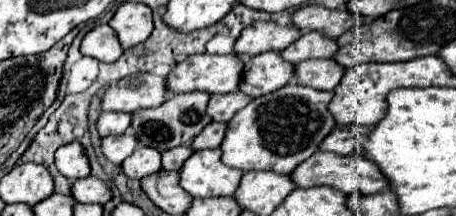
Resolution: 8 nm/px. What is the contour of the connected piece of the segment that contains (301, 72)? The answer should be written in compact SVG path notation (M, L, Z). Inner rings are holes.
M308 59L296 65L296 83L320 91L334 91L340 85L346 67L336 65L332 59Z

